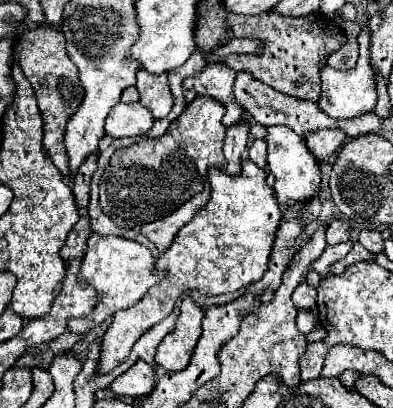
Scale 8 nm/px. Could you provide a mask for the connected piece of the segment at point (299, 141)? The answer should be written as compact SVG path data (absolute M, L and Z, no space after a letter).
M269 126L267 128L267 168L275 176L275 194L279 200L279 206L293 206L299 200L307 200L319 192L321 172L311 156L311 152L305 146L305 140L283 126Z

